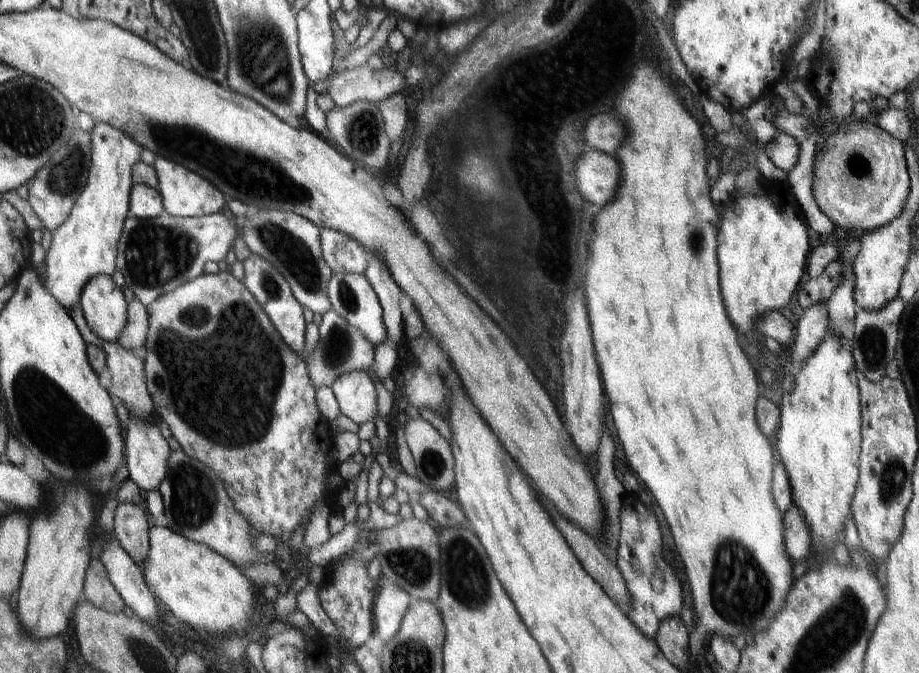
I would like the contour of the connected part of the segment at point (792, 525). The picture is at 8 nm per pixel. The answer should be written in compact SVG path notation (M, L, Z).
M794 504L783 516L783 532L785 553L796 566L800 566L800 562L810 556L811 540L809 529Z

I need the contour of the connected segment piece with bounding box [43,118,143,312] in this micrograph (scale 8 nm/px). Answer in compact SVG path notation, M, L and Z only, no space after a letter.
M93 119L94 127L89 132L91 148L89 173L85 187L76 197L68 220L52 233L52 243L45 257L46 276L44 286L48 292L68 311L79 306L79 300L87 280L96 275L112 275L116 270L118 243L130 210L130 191L133 187L132 171L134 165L141 161L143 146L138 144L127 132L116 129L108 123Z

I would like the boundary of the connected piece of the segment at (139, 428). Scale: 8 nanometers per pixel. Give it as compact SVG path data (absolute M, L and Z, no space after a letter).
M131 415L129 419L124 452L126 468L129 470L129 480L134 481L143 493L156 490L168 472L169 456L173 450L170 449L168 441L154 422L148 423Z

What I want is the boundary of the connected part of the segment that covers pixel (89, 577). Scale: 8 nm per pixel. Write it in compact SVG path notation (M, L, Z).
M92 559L88 570L85 572L83 582L84 598L88 599L95 607L109 613L122 612L125 602L110 582L106 567L100 559Z

